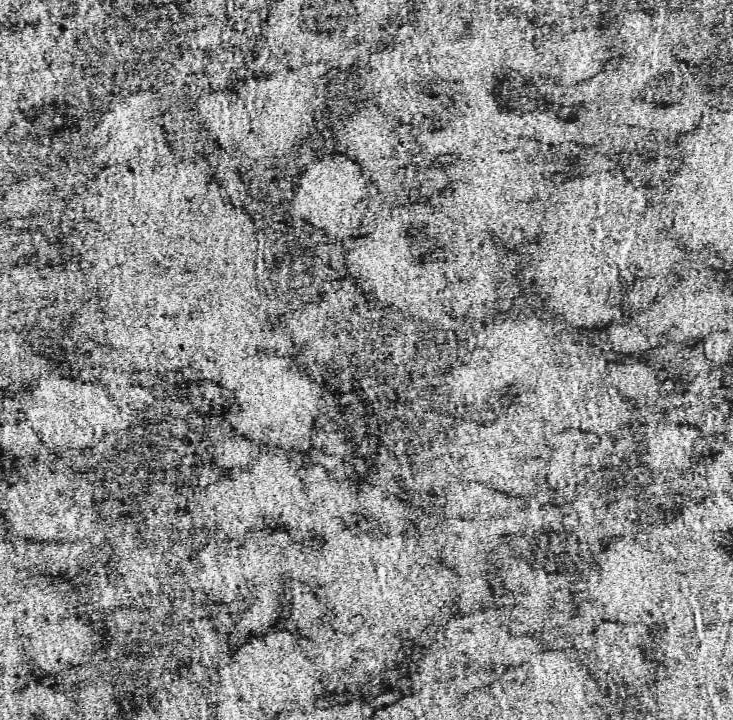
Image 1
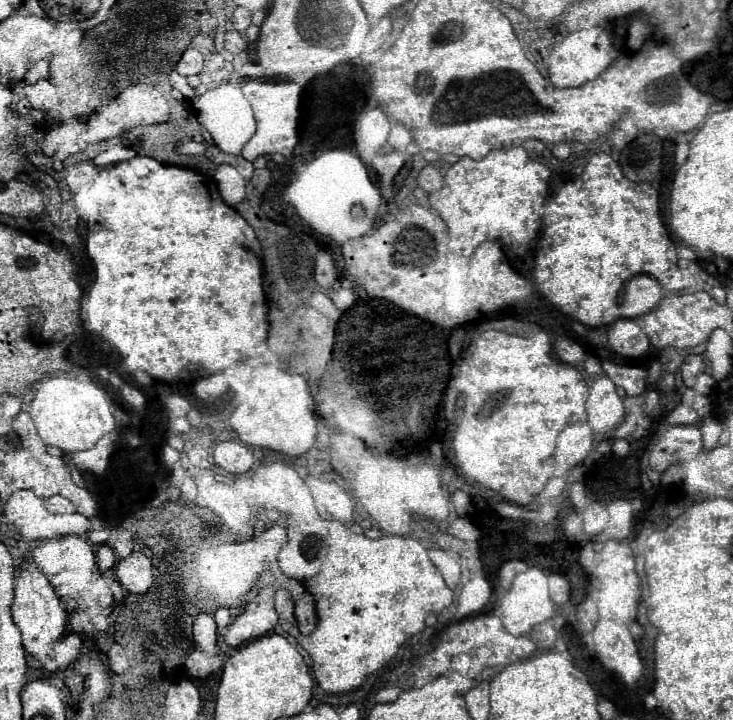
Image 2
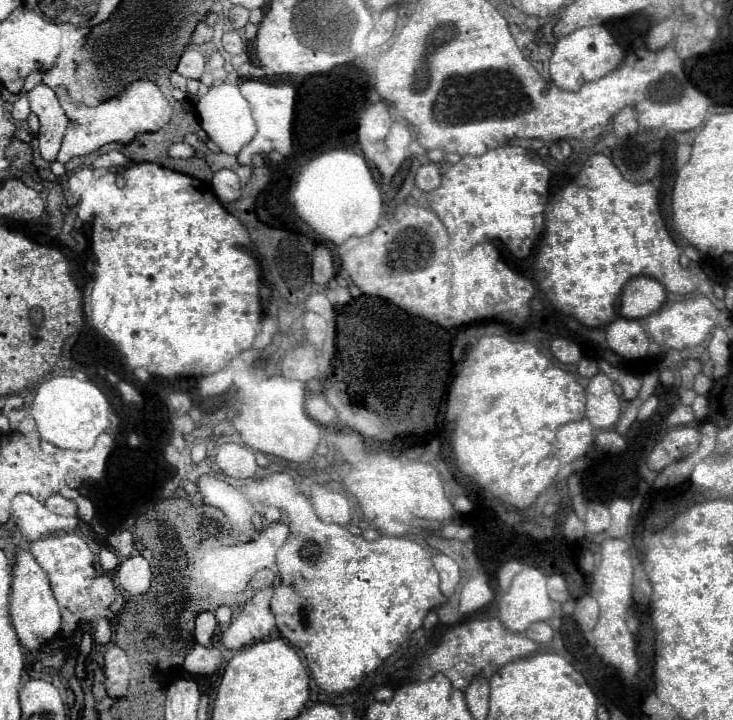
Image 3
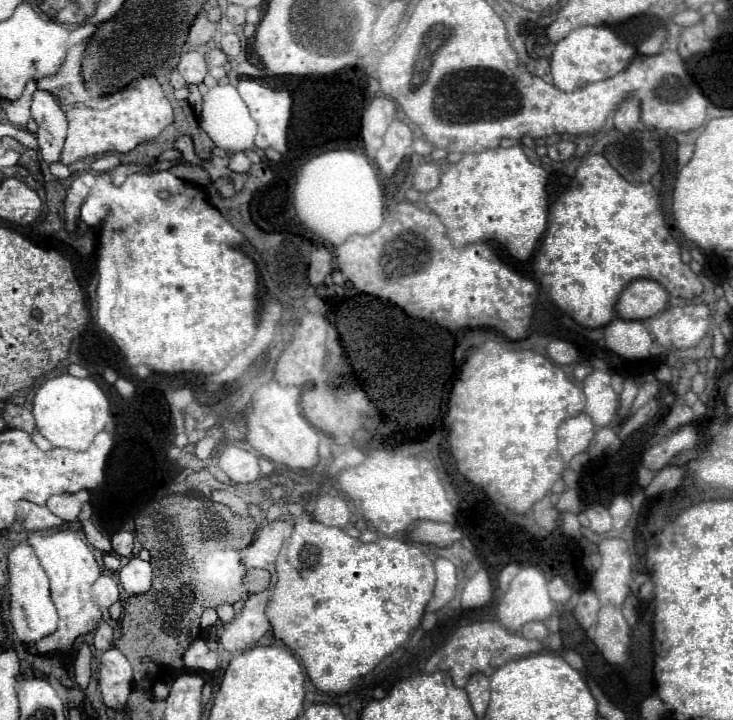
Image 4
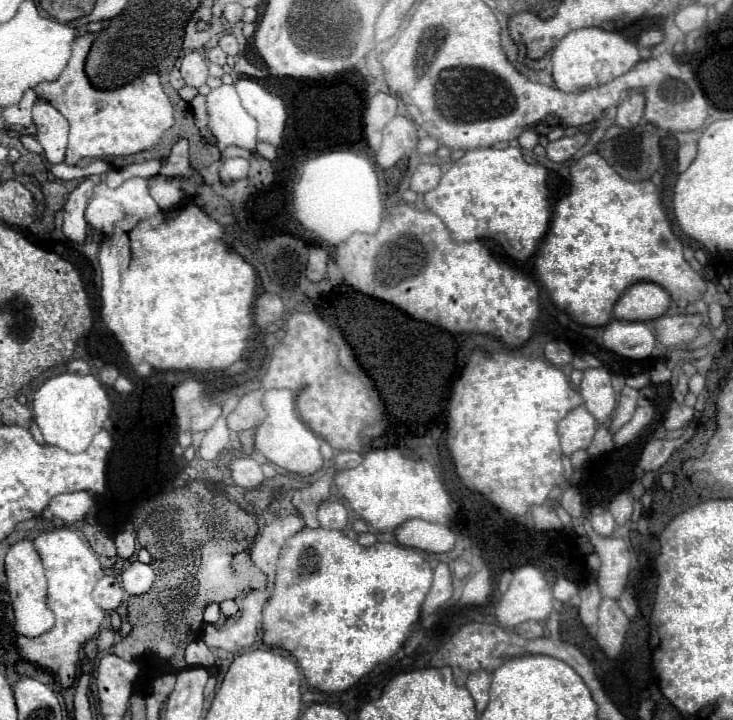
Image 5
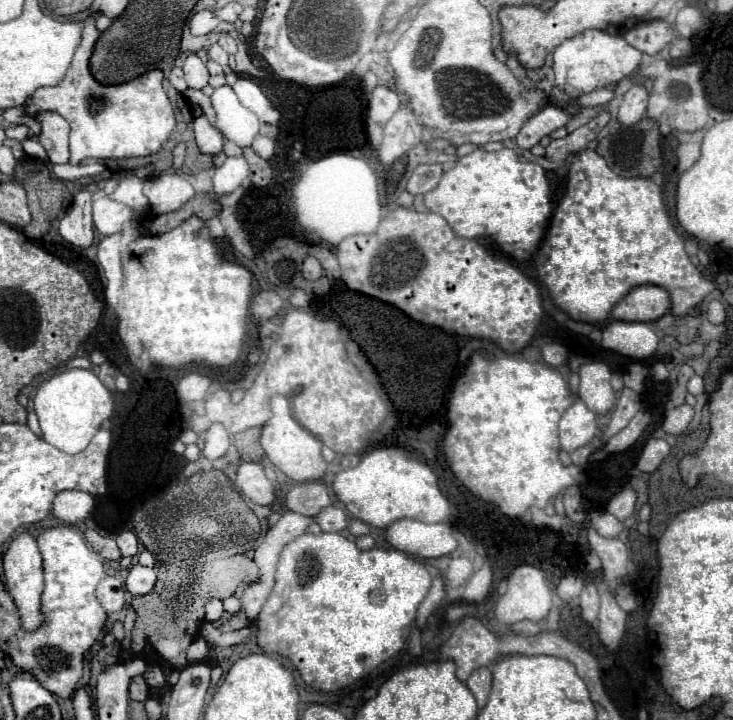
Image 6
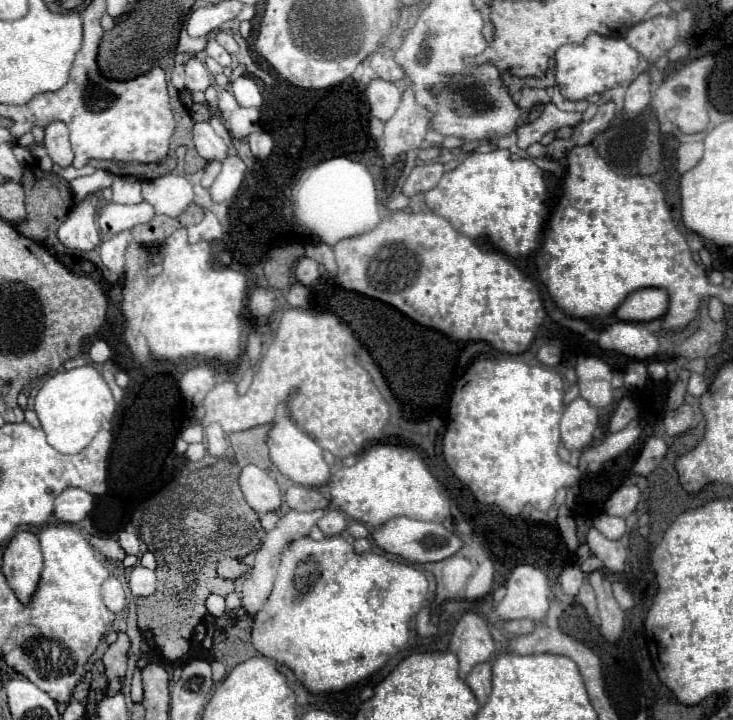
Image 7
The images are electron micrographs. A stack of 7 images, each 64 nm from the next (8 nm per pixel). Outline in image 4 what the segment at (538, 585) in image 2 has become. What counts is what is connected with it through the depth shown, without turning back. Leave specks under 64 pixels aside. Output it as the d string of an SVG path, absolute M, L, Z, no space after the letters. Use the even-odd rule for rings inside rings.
M524 566L498 602L498 620L512 632L518 632L526 622L542 622L552 612L554 602L548 594L548 582L536 566Z

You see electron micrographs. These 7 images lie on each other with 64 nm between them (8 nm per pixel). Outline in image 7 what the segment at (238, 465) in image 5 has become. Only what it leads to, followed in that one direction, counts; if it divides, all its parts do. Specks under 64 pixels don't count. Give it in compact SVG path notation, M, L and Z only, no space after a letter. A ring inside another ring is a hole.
M244 466L240 474L240 488L246 502L256 512L280 512L282 492L276 480L258 466Z

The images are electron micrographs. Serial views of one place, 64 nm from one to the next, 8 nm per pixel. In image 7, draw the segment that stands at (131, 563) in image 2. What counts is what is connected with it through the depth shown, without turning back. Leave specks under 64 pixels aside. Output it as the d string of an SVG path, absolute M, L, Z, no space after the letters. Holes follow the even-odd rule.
M136 564L130 572L130 590L132 596L150 596L156 590L156 574L140 564Z

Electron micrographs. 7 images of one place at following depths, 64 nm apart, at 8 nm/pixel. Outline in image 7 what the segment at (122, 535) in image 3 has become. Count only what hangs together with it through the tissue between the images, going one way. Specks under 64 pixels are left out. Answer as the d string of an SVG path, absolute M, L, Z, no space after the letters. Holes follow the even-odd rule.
M122 530L118 542L126 550L126 554L138 554L140 552L140 538L132 530Z

